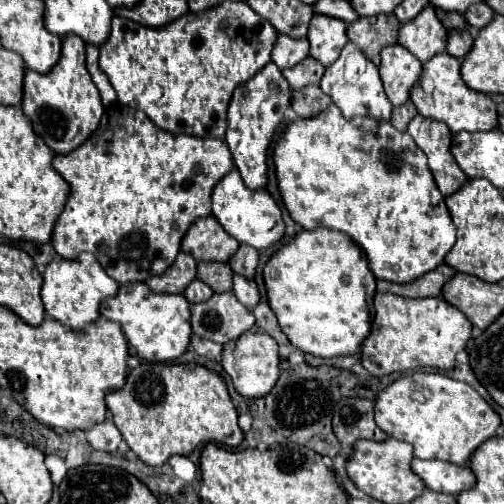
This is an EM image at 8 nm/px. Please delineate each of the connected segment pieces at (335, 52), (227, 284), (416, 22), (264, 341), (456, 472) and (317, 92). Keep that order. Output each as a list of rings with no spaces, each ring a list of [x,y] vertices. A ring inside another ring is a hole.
[[[319,15],[311,19],[309,25],[309,43],[311,43],[311,57],[319,61],[323,67],[331,65],[335,57],[339,57],[343,45],[349,41],[347,25],[335,17]]]
[[[199,263],[197,279],[205,281],[215,293],[233,291],[233,269],[225,263]]]
[[[427,5],[419,17],[401,25],[399,43],[407,47],[421,63],[431,61],[431,57],[447,49],[447,29],[437,17],[433,5]]]
[[[247,331],[247,333],[243,333],[243,337],[227,343],[223,347],[221,365],[227,371],[227,375],[233,379],[233,385],[235,385],[239,395],[243,395],[247,399],[265,397],[275,387],[275,381],[279,379],[279,347],[277,347],[277,341],[267,333]]]
[[[413,459],[411,467],[425,481],[425,485],[437,493],[459,495],[461,491],[475,487],[475,481],[477,481],[475,473],[469,467],[453,465],[447,461]]]
[[[305,87],[301,91],[293,91],[291,107],[297,115],[303,119],[319,115],[323,109],[327,109],[333,101],[319,89],[319,87]]]

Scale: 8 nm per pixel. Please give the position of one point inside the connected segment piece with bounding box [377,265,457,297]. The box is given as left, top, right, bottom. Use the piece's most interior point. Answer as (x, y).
(431, 285)

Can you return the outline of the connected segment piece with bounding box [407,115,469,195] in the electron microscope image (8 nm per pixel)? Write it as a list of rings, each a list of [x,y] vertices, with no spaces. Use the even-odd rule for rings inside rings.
[[[417,115],[409,123],[407,133],[415,139],[415,143],[429,157],[429,167],[431,167],[437,187],[441,189],[443,195],[457,193],[469,181],[469,177],[459,169],[459,165],[451,153],[453,135],[445,123]]]

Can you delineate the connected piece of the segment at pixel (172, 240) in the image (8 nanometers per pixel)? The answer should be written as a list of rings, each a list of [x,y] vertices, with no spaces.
[[[115,103],[111,107],[105,109],[99,129],[75,151],[67,153],[67,155],[57,155],[53,159],[55,169],[61,173],[61,177],[71,185],[71,193],[69,199],[65,203],[65,211],[59,215],[55,229],[53,229],[53,247],[55,251],[67,259],[67,257],[75,257],[75,253],[83,253],[83,251],[91,251],[97,261],[103,265],[103,269],[107,271],[107,275],[111,275],[119,285],[127,285],[127,283],[145,283],[147,277],[159,277],[159,273],[165,273],[167,267],[171,265],[171,261],[175,261],[175,257],[181,251],[181,241],[187,233],[187,229],[193,225],[193,221],[211,215],[211,193],[215,189],[215,185],[223,179],[223,175],[227,175],[235,163],[231,161],[231,151],[227,149],[227,143],[223,139],[213,139],[213,137],[191,137],[191,135],[173,135],[173,133],[165,133],[163,129],[159,129],[141,109],[133,109],[121,103]]]

